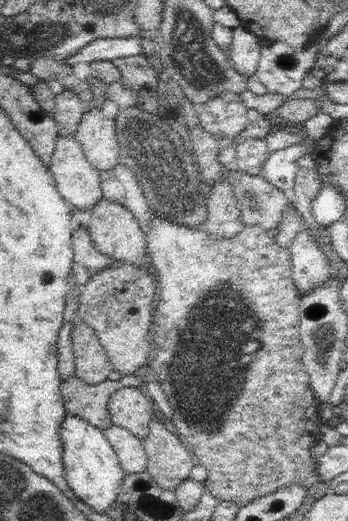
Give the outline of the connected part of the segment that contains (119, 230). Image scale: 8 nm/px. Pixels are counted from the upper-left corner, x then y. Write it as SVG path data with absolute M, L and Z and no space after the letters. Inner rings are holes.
M102 196L90 212L91 224L89 224L88 230L97 251L112 257L114 260L133 265L143 266L148 262L146 234L137 218L127 207Z

